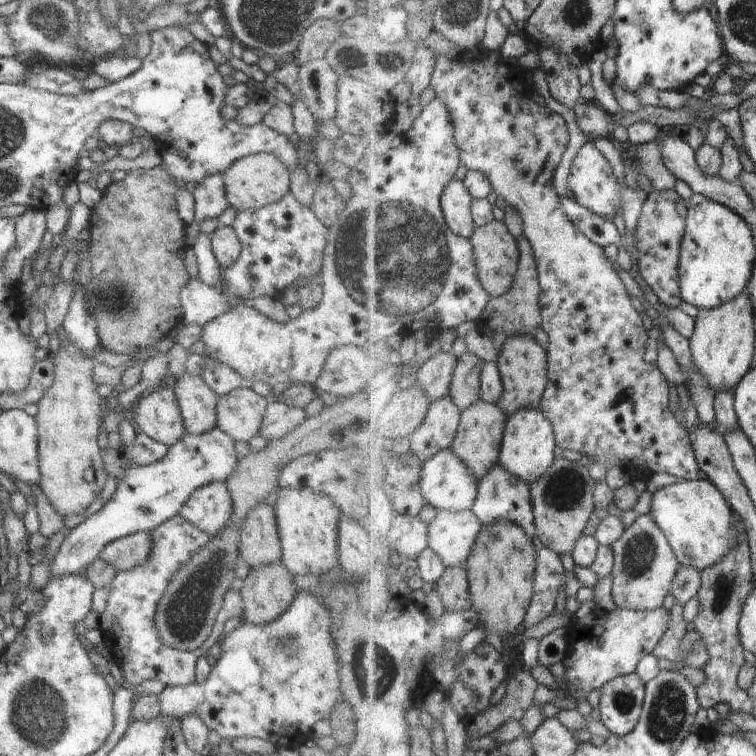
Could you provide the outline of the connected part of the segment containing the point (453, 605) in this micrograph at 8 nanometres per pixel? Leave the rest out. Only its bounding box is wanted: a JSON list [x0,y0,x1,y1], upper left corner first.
[437,565,474,612]

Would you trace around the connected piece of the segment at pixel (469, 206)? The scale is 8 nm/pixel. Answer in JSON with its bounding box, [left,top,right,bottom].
[443,179,476,239]

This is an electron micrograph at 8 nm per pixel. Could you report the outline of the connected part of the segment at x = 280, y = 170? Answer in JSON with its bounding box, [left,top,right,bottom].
[223,153,290,211]

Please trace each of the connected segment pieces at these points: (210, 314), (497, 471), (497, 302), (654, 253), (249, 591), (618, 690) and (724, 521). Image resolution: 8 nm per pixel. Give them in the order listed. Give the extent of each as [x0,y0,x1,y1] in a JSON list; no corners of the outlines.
[[179,278,226,325],[473,464,537,535],[478,234,543,352],[634,190,690,309],[239,560,297,626],[600,674,647,737],[651,477,744,572]]

